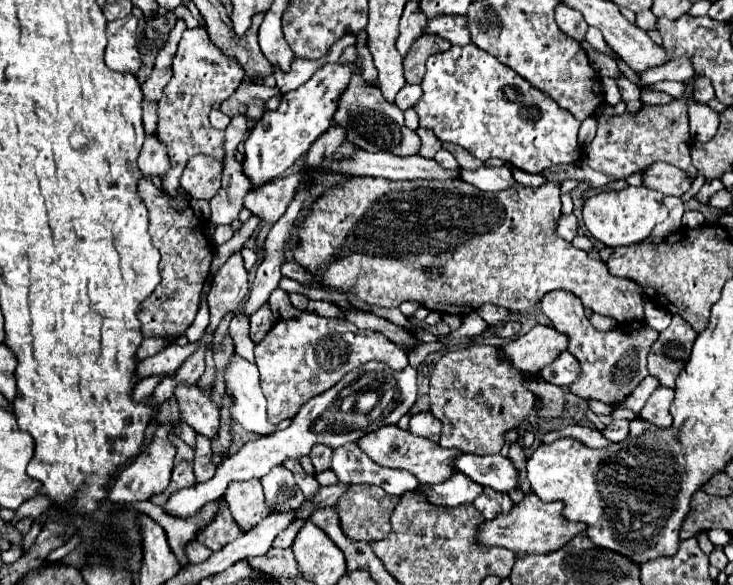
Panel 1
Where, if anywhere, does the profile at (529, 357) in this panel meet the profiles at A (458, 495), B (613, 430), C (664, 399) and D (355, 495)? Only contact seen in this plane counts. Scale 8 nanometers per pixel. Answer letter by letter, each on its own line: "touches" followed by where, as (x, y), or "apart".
A: apart
B: apart
C: apart
D: apart

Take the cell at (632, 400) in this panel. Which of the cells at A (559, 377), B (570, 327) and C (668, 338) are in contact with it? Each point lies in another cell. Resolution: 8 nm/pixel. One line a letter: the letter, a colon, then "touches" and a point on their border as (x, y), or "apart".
A: apart
B: touches (631, 391)
C: touches (655, 378)

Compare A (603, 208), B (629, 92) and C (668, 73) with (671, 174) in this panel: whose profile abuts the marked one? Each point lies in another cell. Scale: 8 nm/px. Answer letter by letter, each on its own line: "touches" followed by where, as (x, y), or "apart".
A: touches (654, 189)
B: apart
C: apart

